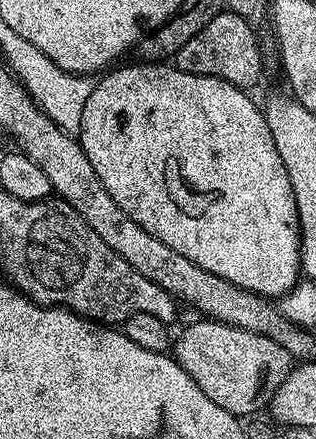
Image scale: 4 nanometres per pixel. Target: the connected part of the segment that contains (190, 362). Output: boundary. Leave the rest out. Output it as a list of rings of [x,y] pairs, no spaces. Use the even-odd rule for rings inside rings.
[[[210,318],[199,319],[203,320],[189,325],[180,336],[174,337],[173,359],[224,413],[236,418],[258,413],[255,411],[259,408],[259,399],[270,397],[291,372],[291,351],[284,348],[274,335],[251,332],[248,328],[238,328]]]

